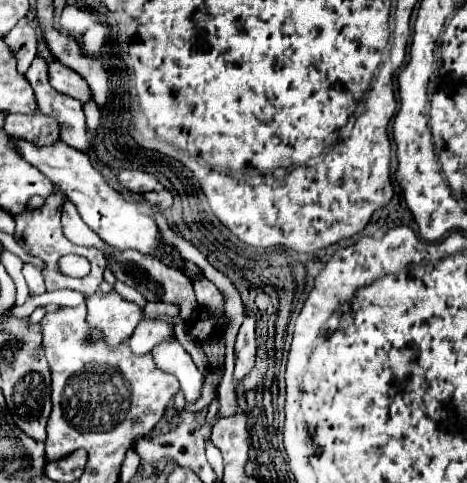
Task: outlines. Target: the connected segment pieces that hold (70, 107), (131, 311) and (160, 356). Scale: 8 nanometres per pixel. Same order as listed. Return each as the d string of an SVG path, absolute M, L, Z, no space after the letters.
M36 58L26 72L26 80L30 82L38 112L52 116L60 122L60 140L66 140L72 148L86 152L90 148L90 136L86 132L86 116L82 112L82 104L76 98L56 92L48 84L48 62Z
M96 292L88 298L88 324L102 332L102 338L110 348L128 340L128 336L138 326L142 312L136 304L122 300L116 292Z
M172 336L170 340L164 340L162 344L156 344L152 348L154 362L160 370L174 374L180 382L180 388L186 394L186 402L192 402L200 396L200 386L204 380L204 374L196 368L192 356L184 350L184 346Z

